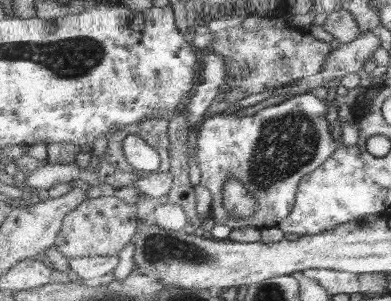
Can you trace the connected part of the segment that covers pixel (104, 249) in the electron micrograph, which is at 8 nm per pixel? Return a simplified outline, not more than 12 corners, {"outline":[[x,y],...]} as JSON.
{"outline":[[84,200],[55,248],[68,260],[120,254],[139,231],[137,207]]}

